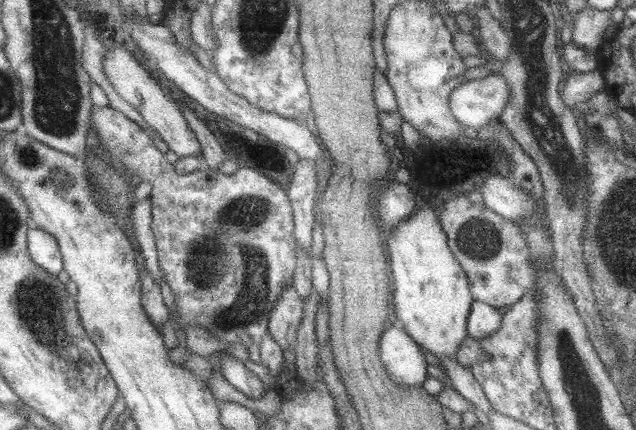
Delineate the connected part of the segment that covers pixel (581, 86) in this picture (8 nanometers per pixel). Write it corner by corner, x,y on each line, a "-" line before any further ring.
597,68
588,72
568,70
567,74
559,99
570,109
574,109
574,103
585,102
593,93
605,89
602,72

